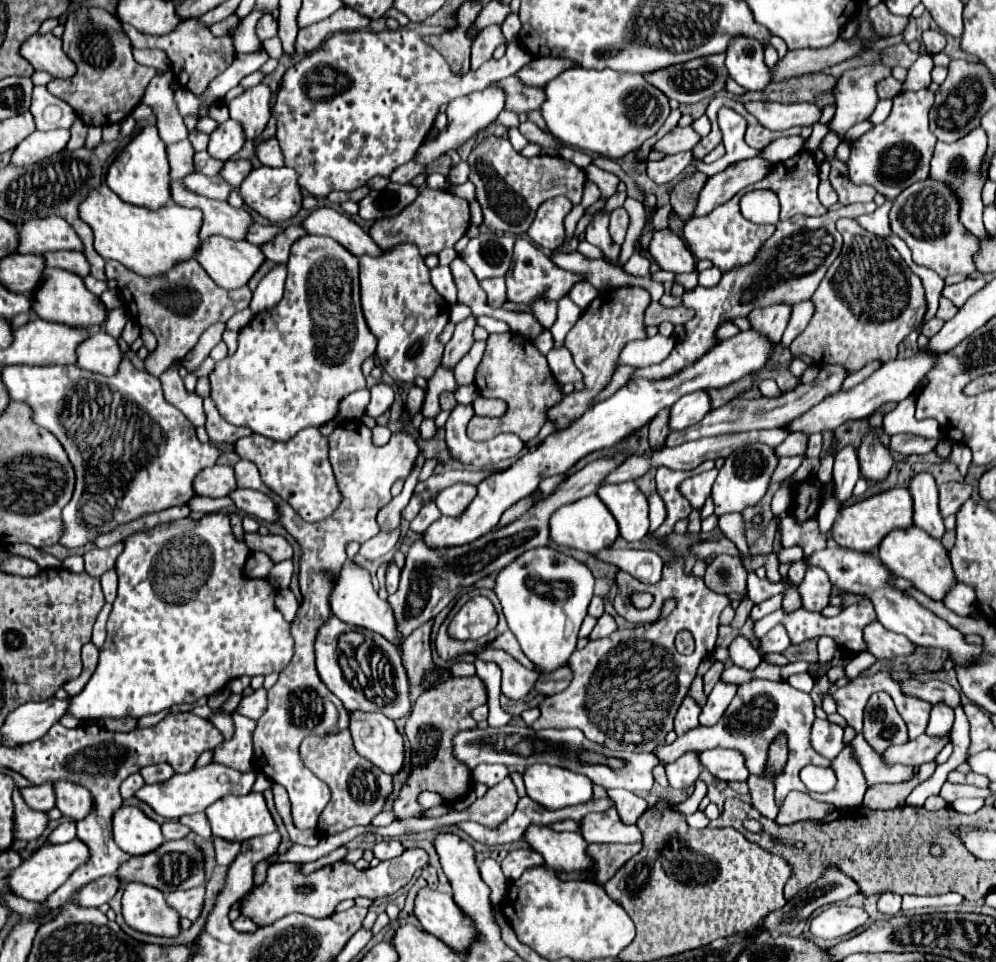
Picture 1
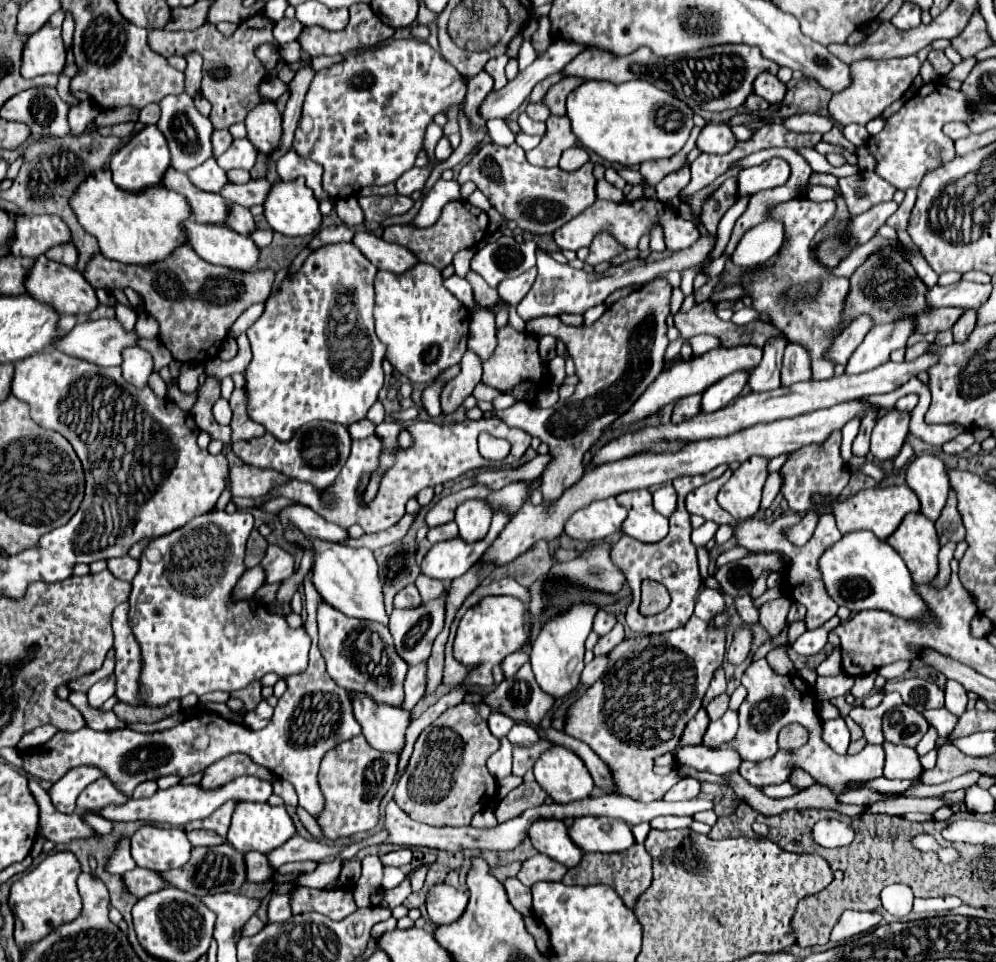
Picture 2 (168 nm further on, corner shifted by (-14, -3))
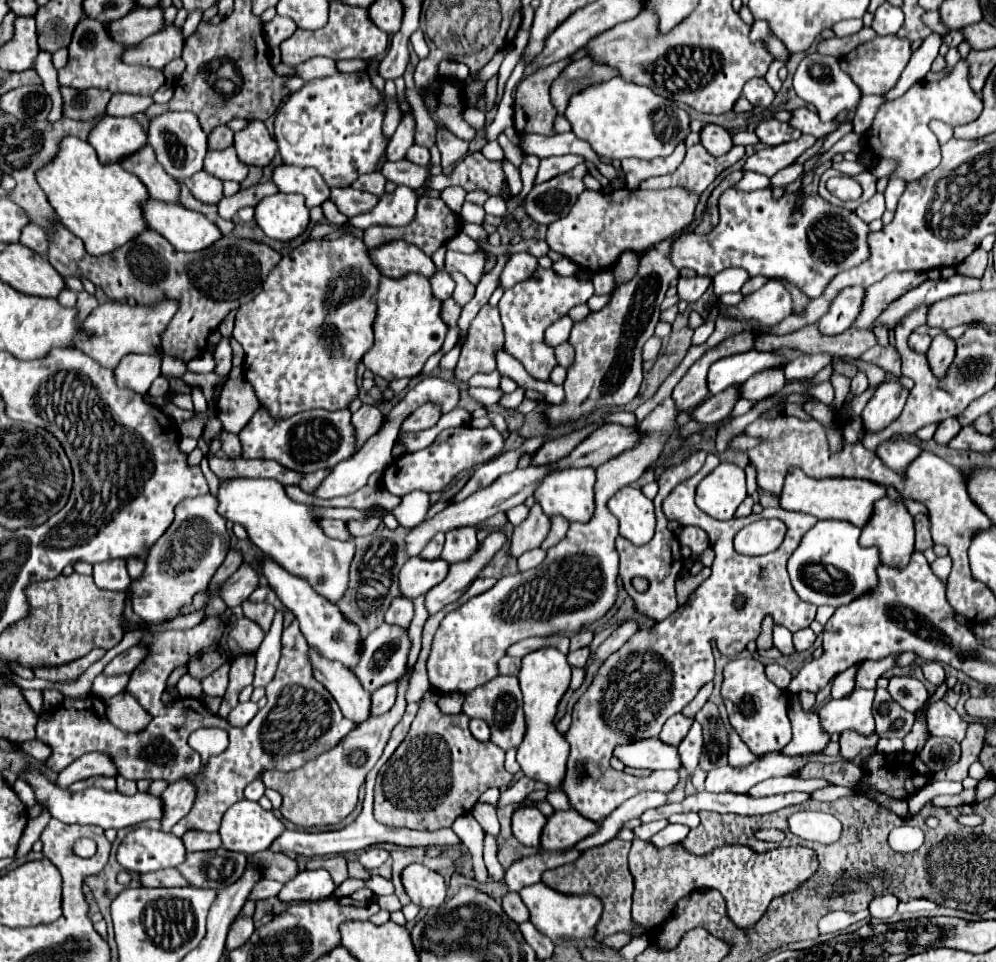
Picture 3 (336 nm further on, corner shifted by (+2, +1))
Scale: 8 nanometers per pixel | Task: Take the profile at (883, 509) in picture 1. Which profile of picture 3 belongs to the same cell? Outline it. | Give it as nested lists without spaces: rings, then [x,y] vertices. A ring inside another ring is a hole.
[[[790,467],[782,487],[780,507],[786,511],[808,513],[808,515],[814,515],[816,519],[838,519],[838,521],[848,521],[858,527],[864,527],[872,517],[876,499],[880,497],[886,497],[886,489],[868,479],[848,479],[848,477],[814,479],[814,477],[808,477],[800,467]]]

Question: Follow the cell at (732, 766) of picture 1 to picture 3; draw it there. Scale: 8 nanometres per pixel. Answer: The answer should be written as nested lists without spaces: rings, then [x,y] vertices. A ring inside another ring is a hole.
[[[642,739],[642,741],[632,741],[632,743],[624,743],[624,745],[616,745],[614,747],[614,757],[620,759],[626,767],[632,769],[674,769],[680,771],[680,759],[678,759],[678,749],[672,745],[664,745],[660,739]]]

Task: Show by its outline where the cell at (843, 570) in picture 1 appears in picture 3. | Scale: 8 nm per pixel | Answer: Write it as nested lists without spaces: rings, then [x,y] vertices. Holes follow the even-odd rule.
[[[818,521],[806,531],[798,549],[788,559],[790,581],[802,601],[840,607],[876,587],[876,567],[880,565],[878,549],[860,547],[858,537],[860,527],[848,521]]]

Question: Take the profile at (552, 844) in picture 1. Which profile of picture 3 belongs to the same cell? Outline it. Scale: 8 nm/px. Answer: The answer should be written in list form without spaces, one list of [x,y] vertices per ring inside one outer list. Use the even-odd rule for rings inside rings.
[[[520,805],[512,813],[512,833],[520,843],[528,847],[538,847],[544,823],[546,817],[530,805]]]

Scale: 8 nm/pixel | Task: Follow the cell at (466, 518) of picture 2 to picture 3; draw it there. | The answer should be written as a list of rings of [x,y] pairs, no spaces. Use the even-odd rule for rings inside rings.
[[[472,527],[448,531],[440,559],[446,561],[448,565],[454,565],[460,561],[468,561],[476,553],[476,549],[478,549],[478,541],[476,541],[476,531]]]

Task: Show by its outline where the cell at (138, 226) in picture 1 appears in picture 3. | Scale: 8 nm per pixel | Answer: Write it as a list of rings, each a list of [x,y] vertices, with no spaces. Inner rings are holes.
[[[68,135],[60,141],[58,153],[36,171],[36,181],[62,225],[84,241],[90,255],[112,253],[146,227],[140,213],[140,203],[148,199],[144,183],[122,169],[120,163],[100,163],[92,145],[78,137]]]

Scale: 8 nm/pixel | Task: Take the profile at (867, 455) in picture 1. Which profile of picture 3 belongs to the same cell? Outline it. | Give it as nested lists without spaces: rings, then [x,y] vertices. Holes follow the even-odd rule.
[[[898,379],[878,385],[872,399],[862,411],[864,429],[878,431],[890,425],[898,417],[898,413],[904,409],[906,397],[908,397],[908,389],[902,387]]]

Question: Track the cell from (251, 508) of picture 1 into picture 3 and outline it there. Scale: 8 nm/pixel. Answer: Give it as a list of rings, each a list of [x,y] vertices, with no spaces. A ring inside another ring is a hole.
[[[322,519],[320,521],[324,533],[332,539],[340,539],[340,541],[348,541],[350,539],[350,533],[344,525],[344,521],[338,521],[338,519]]]

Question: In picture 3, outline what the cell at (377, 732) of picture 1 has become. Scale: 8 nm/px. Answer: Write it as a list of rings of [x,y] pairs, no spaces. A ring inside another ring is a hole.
[[[312,647],[308,649],[308,659],[312,663],[312,673],[316,681],[320,681],[332,693],[344,717],[356,723],[364,723],[368,719],[370,693],[364,691],[364,687],[360,687],[360,681],[356,681],[356,675],[342,663],[322,657]]]

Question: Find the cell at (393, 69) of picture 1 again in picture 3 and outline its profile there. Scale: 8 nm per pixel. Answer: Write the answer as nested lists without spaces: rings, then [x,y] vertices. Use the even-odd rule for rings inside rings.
[[[366,71],[308,81],[276,113],[274,133],[282,161],[318,169],[330,187],[350,187],[360,175],[376,171],[376,163],[386,149],[382,135],[384,115],[376,109],[378,103],[382,103],[382,97],[372,87]]]

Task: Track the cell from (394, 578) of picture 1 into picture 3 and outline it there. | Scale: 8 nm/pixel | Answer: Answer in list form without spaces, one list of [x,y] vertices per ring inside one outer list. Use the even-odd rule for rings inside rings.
[[[396,597],[396,601],[392,601],[392,605],[390,605],[388,613],[386,613],[386,623],[408,629],[412,617],[414,617],[412,601],[408,601],[406,597]]]

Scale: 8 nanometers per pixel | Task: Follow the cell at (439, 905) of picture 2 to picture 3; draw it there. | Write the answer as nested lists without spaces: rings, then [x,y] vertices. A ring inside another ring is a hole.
[[[412,863],[402,871],[400,877],[412,903],[420,907],[440,907],[444,903],[446,883],[440,873],[420,863]]]

